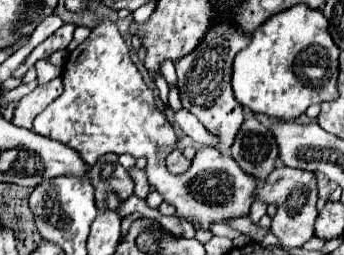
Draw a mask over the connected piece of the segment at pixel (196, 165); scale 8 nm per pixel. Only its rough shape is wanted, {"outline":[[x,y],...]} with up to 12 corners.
{"outline":[[115,23],[69,55],[37,133],[146,157],[177,217],[211,229],[249,215],[259,179],[201,147],[167,171],[177,135]]}

